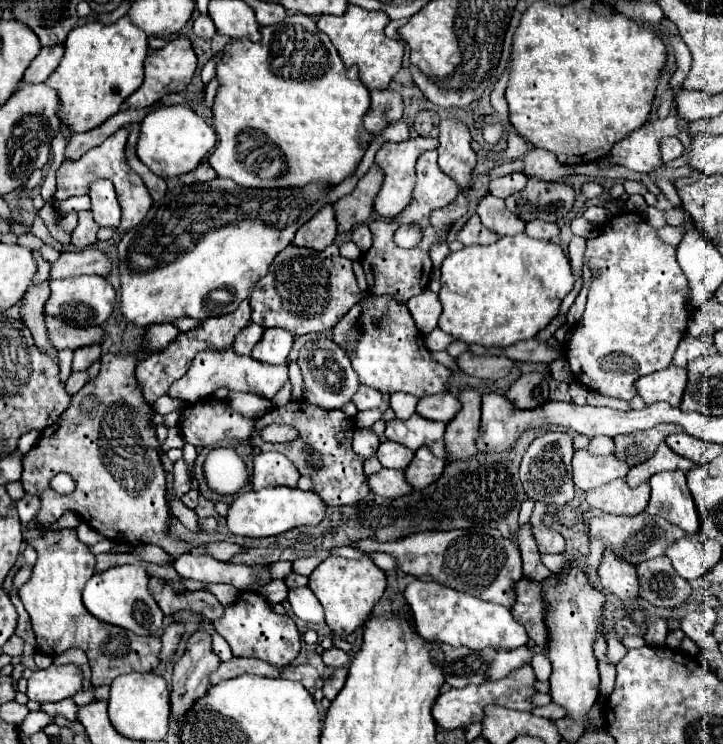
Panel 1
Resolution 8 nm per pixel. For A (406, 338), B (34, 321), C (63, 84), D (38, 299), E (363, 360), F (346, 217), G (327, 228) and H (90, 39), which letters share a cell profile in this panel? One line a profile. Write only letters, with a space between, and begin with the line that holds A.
A E
B D
C H
F
G

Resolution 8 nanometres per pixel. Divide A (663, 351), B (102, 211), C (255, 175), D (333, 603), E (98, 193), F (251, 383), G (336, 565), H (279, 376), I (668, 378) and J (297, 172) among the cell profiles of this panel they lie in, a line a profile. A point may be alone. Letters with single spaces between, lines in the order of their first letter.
A
B E
C J
D G
F H
I

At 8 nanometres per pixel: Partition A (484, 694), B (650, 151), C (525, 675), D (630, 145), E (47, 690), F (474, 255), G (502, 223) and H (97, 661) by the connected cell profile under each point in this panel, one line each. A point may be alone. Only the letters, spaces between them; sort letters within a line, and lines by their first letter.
A C
B D
E
F
G
H

